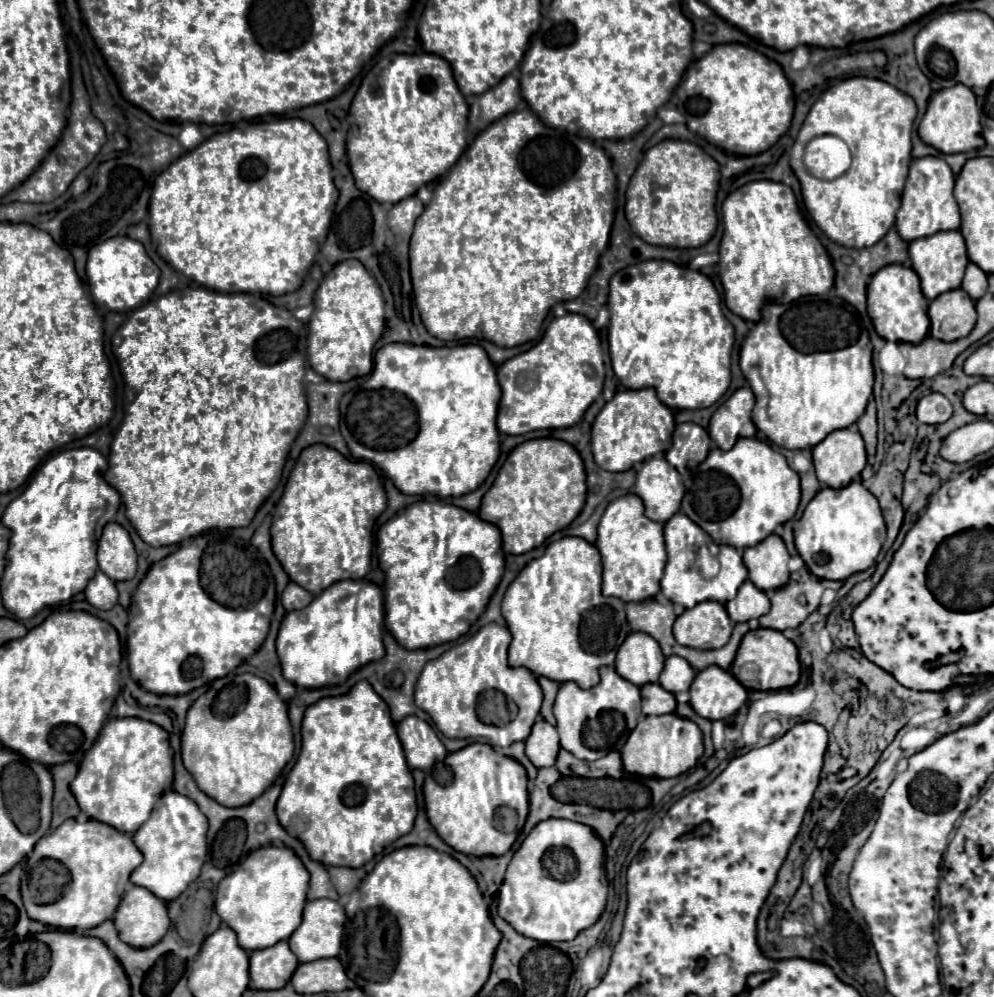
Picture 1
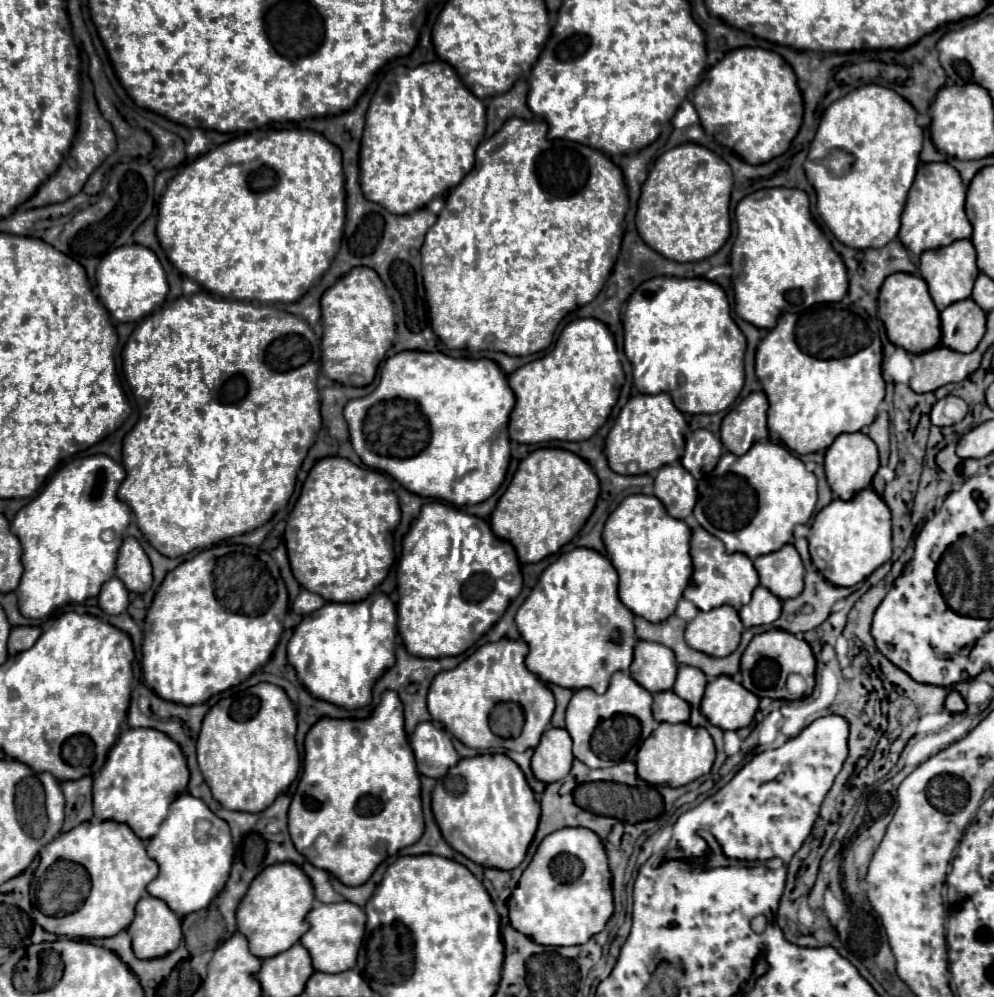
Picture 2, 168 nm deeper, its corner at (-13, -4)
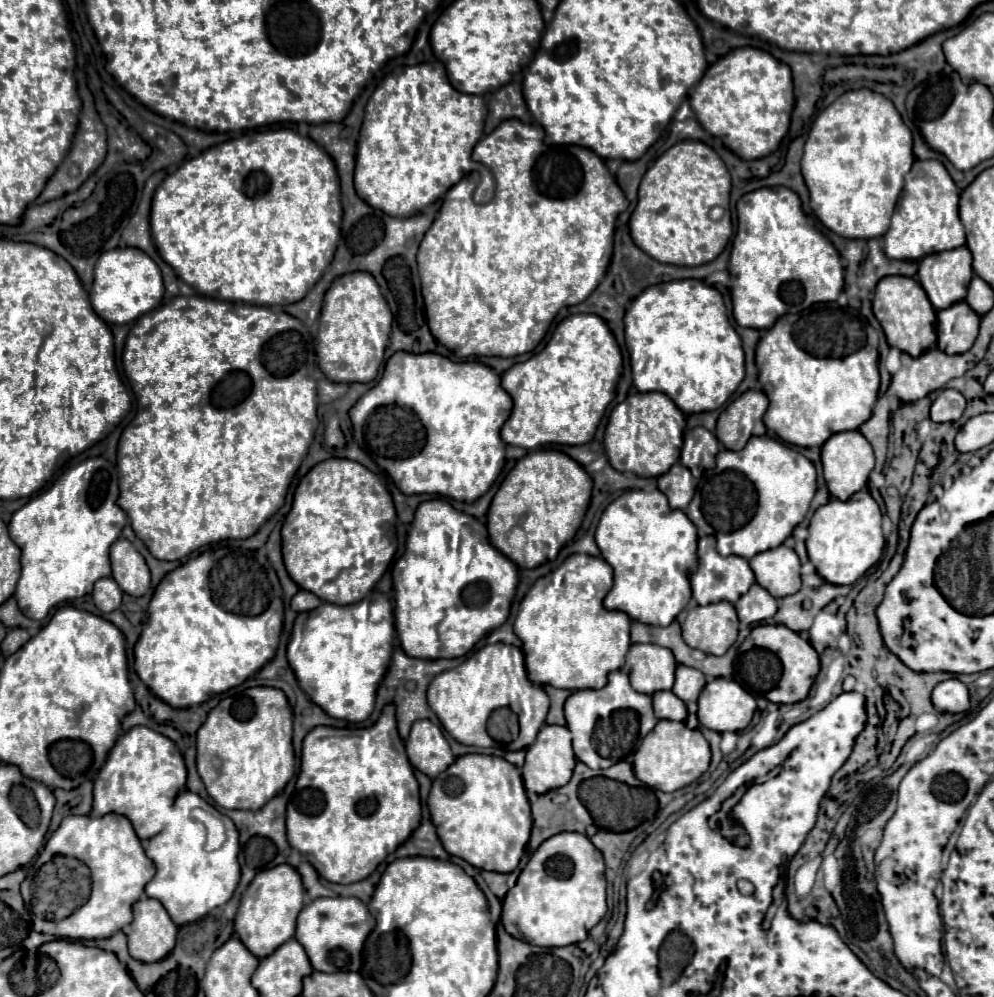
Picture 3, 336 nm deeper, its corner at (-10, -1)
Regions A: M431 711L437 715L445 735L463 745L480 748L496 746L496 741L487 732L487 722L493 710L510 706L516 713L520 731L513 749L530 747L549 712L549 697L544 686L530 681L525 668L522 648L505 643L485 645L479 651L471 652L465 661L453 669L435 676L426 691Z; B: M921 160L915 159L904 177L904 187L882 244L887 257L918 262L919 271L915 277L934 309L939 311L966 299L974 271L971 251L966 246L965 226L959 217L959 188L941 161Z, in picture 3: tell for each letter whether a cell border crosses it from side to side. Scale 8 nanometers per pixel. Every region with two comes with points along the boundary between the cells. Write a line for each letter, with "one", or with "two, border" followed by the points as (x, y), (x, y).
A: one
B: two, border (965, 245), (961, 244), (955, 248), (928, 253), (917, 261)

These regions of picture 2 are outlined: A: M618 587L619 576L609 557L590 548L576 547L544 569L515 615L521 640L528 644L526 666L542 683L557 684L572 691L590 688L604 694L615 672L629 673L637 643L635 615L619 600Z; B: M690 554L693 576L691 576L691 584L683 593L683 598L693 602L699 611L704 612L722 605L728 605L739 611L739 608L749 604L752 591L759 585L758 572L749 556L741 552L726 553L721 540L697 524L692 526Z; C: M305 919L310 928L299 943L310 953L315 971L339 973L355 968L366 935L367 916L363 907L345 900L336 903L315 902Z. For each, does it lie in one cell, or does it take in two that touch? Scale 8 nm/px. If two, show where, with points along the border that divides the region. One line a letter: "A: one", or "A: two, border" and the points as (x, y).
A: one
B: one
C: one

